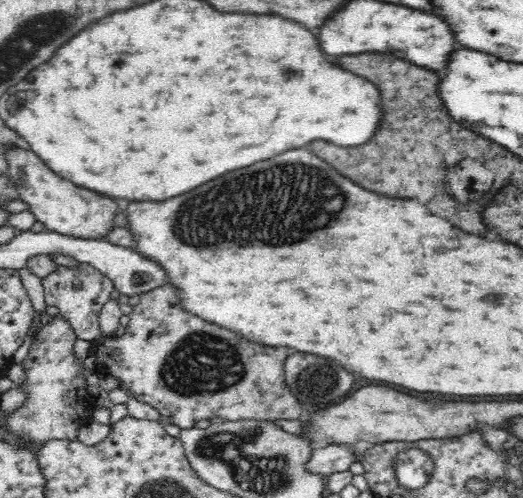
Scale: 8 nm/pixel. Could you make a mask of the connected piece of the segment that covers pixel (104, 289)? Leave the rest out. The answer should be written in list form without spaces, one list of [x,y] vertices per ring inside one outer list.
[[[81,262],[73,268],[56,265],[49,274],[41,278],[46,306],[55,306],[61,320],[69,325],[75,338],[93,341],[103,335],[100,314],[103,304],[109,300],[114,282],[107,274],[88,262]]]

